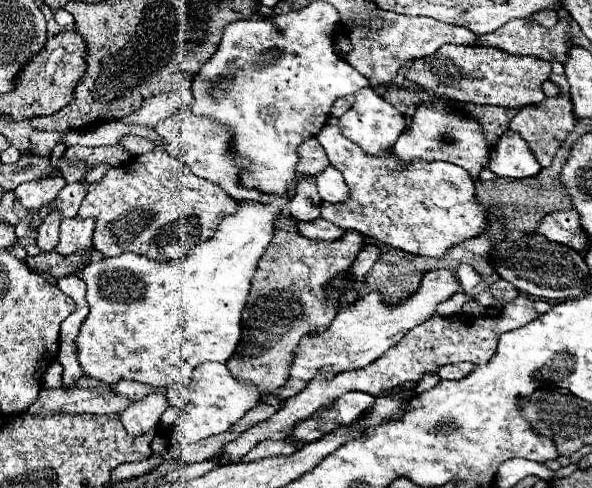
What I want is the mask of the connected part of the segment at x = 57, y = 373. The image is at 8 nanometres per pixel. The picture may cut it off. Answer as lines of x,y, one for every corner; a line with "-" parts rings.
53,362
45,374
43,374
43,386
47,390
55,390
55,388
61,388
61,376
63,376
63,366
59,362

